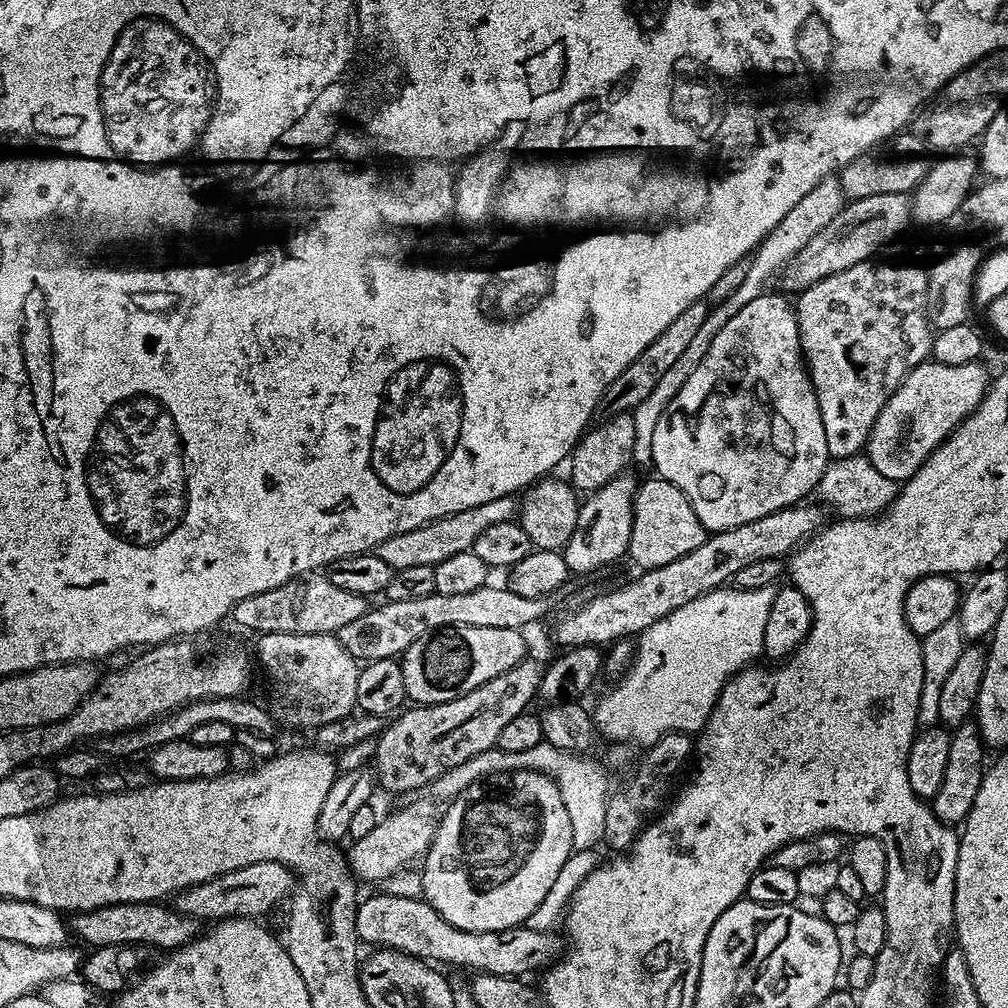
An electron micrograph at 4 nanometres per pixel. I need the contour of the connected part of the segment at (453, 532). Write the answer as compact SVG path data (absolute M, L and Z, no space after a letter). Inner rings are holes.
M494 498L494 502L482 502L482 506L470 506L470 510L458 510L458 514L450 514L446 518L438 518L434 522L426 522L426 526L418 526L418 530L406 530L406 534L394 534L394 538L386 538L386 542L378 542L374 549L376 556L386 562L393 572L406 570L406 566L430 566L435 568L438 562L446 562L453 554L460 554L471 549L472 543L489 526L495 526L506 518L504 512L505 498Z

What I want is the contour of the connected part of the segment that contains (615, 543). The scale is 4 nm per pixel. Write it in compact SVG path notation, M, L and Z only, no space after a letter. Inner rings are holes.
M621 473L600 489L589 493L581 503L577 528L562 549L571 573L586 574L627 555L630 534L633 533L633 502L638 487L637 480L628 475Z

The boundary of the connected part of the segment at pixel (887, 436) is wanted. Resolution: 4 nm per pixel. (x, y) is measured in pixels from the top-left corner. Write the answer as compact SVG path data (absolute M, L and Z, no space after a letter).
M935 362L919 364L888 396L888 401L882 406L878 418L868 435L866 455L874 470L886 474L886 478L903 482L909 480L913 474L930 458L930 454L941 444L952 431L962 423L980 404L990 383L990 372L983 368L983 363L963 364L962 366L946 366Z

